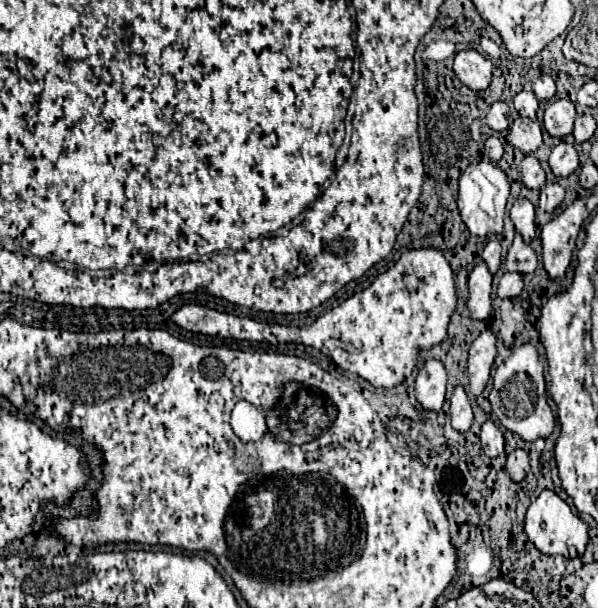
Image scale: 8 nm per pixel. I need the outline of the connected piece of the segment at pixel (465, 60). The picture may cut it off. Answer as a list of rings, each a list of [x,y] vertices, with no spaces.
[[[460,50],[454,58],[454,72],[472,90],[484,90],[492,80],[492,62],[478,50]]]

